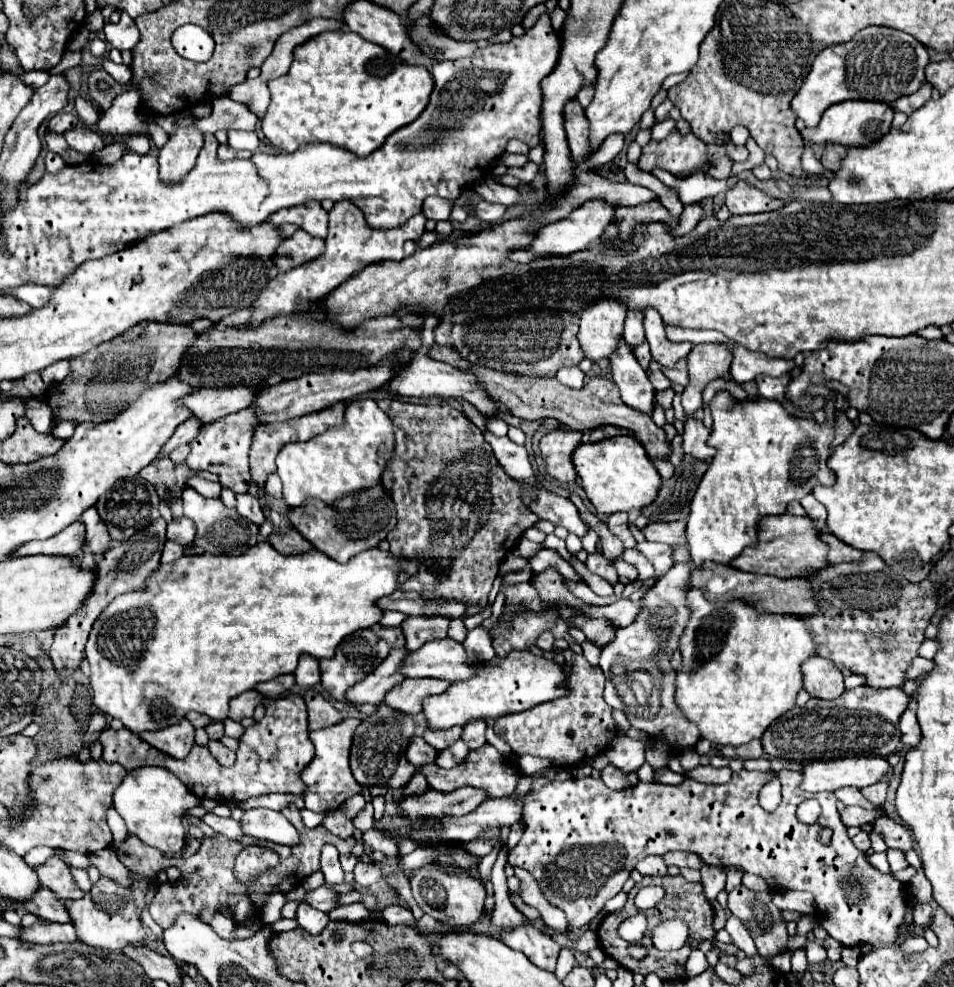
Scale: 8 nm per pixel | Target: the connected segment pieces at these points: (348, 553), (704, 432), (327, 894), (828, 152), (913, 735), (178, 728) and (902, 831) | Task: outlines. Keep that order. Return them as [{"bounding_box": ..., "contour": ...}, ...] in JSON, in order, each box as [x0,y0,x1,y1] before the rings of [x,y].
[{"bounding_box":[290,486,396,562],"contour":[[[376,486],[364,494],[354,496],[354,500],[340,500],[330,506],[310,498],[302,506],[290,510],[290,522],[316,550],[338,562],[348,562],[354,554],[376,548],[386,538],[386,534],[394,530],[396,508],[386,496],[384,488]]]},{"bounding_box":[682,418,716,460],"contour":[[[688,418],[686,426],[684,426],[684,434],[682,434],[684,452],[690,454],[690,456],[694,456],[694,458],[698,458],[698,460],[712,460],[712,456],[716,454],[716,450],[706,444],[708,436],[710,436],[710,432],[702,424],[702,420]]]},{"bounding_box":[286,886,338,912],"contour":[[[294,886],[290,892],[286,892],[288,900],[302,900],[322,912],[330,912],[338,906],[338,894],[326,886],[320,886],[316,890],[304,890],[304,886]]]},{"bounding_box":[820,144,846,172],"contour":[[[828,144],[828,146],[824,148],[824,154],[822,154],[820,162],[822,162],[822,166],[824,166],[826,170],[836,172],[836,170],[840,168],[840,164],[842,164],[842,158],[844,158],[844,156],[846,156],[846,148],[844,148],[844,146]]]},{"bounding_box":[900,708,922,748],"contour":[[[908,708],[902,718],[900,718],[900,732],[902,732],[902,744],[906,748],[918,744],[922,740],[922,734],[920,734],[920,726],[918,726],[918,720],[916,720],[916,712],[912,708]]]},{"bounding_box":[140,720,194,760],"contour":[[[182,720],[180,724],[174,724],[166,730],[144,732],[140,738],[146,740],[150,746],[162,750],[164,754],[182,760],[194,746],[194,726],[188,720]]]},{"bounding_box":[874,816,912,852],"contour":[[[882,816],[874,822],[874,832],[878,832],[884,842],[888,844],[888,848],[898,848],[902,852],[908,852],[912,850],[912,834],[906,826],[898,824],[896,820],[888,818],[888,816]]]}]

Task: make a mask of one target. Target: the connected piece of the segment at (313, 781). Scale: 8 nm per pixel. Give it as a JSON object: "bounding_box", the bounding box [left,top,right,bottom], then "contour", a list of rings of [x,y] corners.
{"bounding_box":[300,718,360,812],"contour":[[[346,718],[338,726],[330,726],[326,730],[314,730],[310,732],[310,740],[316,746],[316,756],[308,766],[304,766],[300,778],[304,782],[302,798],[306,802],[306,808],[312,812],[328,812],[342,806],[350,796],[360,792],[360,784],[354,782],[354,776],[348,766],[348,750],[352,744],[354,728],[360,724],[360,720]]]}

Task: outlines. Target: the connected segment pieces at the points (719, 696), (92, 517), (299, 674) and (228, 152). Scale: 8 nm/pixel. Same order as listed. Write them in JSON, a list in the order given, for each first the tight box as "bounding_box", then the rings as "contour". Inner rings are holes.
[{"bounding_box":[676,590,818,746],"contour":[[[702,590],[688,592],[690,622],[680,640],[682,668],[676,678],[676,702],[688,720],[696,722],[702,738],[718,746],[740,746],[760,738],[764,730],[784,712],[796,706],[796,696],[802,690],[802,662],[816,656],[818,644],[810,636],[806,618],[794,614],[766,614],[746,606],[746,602],[710,602]]]},{"bounding_box":[80,508,110,554],"contour":[[[88,508],[82,518],[80,518],[86,526],[86,542],[88,542],[88,550],[92,550],[92,554],[104,554],[110,548],[110,534],[106,530],[106,524],[100,520],[96,508]]]},{"bounding_box":[296,654,320,688],"contour":[[[302,654],[300,662],[298,662],[298,668],[296,668],[296,684],[302,686],[302,688],[312,688],[320,682],[320,666],[318,666],[318,660],[314,656],[308,656],[308,654]]]},{"bounding_box":[218,144,252,160],"contour":[[[220,144],[220,148],[218,148],[218,158],[220,158],[220,160],[250,158],[250,156],[252,156],[252,152],[248,152],[248,150],[234,150],[234,148],[230,148],[228,144]]]}]

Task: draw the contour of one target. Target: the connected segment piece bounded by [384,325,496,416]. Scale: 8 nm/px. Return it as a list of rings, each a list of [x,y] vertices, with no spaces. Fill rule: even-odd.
[[[428,325],[421,331],[422,342],[424,346],[420,348],[414,358],[404,366],[404,368],[398,368],[394,370],[390,382],[386,384],[386,392],[392,394],[392,396],[398,396],[398,398],[464,398],[468,400],[470,404],[474,404],[484,416],[492,416],[496,412],[496,406],[494,402],[490,402],[490,398],[486,396],[486,392],[476,384],[474,376],[472,374],[466,374],[450,364],[444,364],[444,362],[436,362],[432,358],[426,356],[428,346],[434,343],[434,328],[436,325]]]

